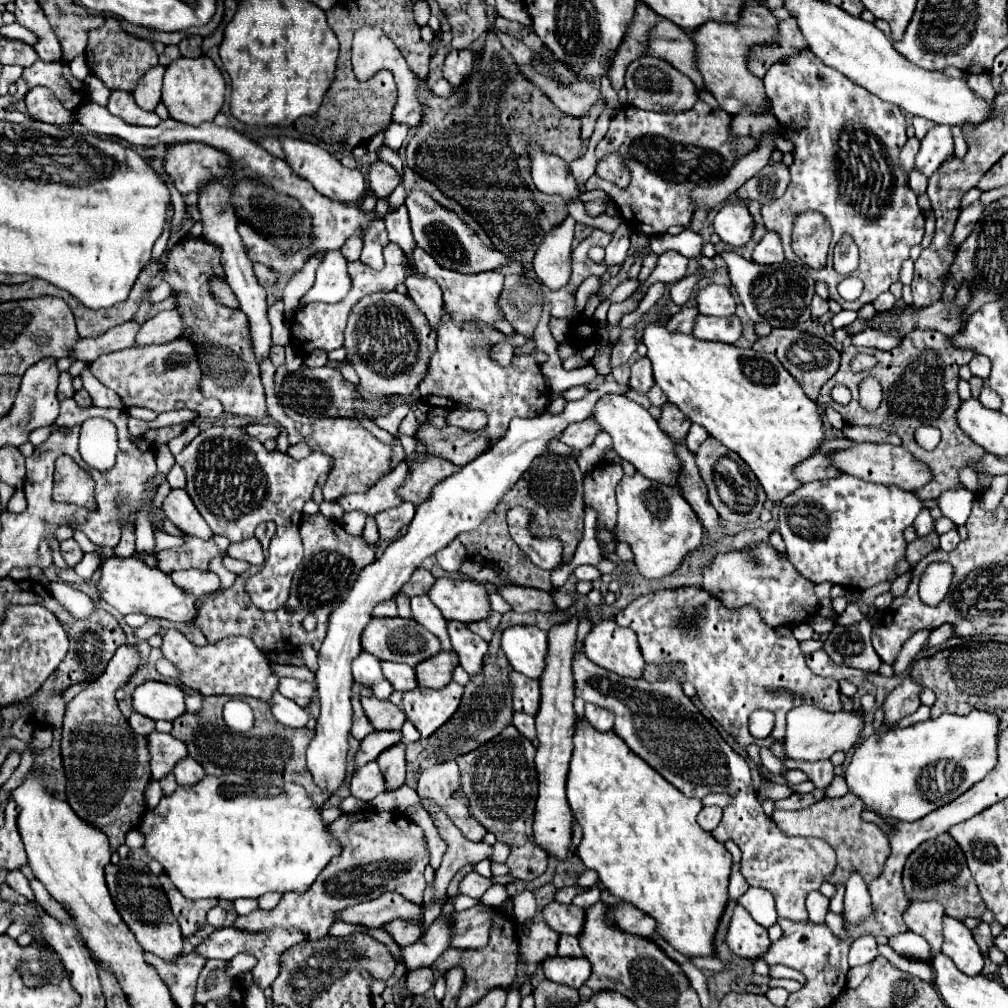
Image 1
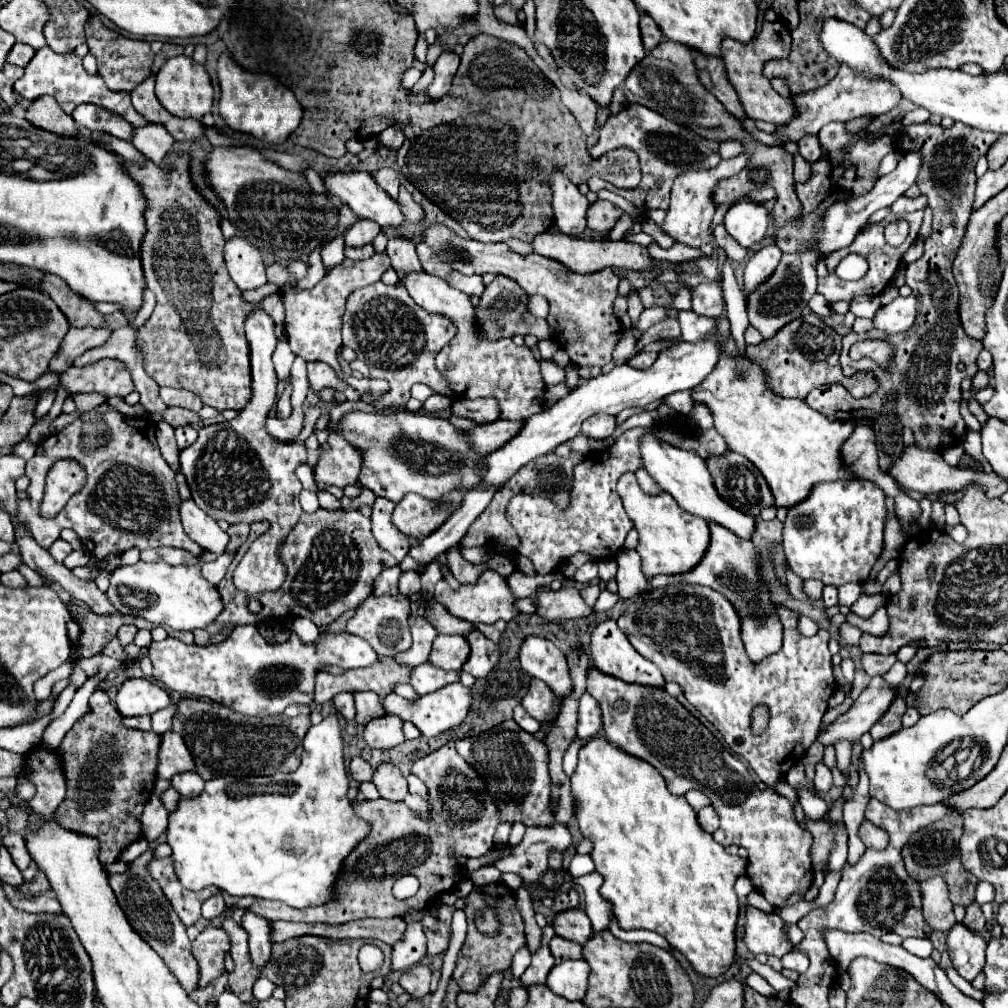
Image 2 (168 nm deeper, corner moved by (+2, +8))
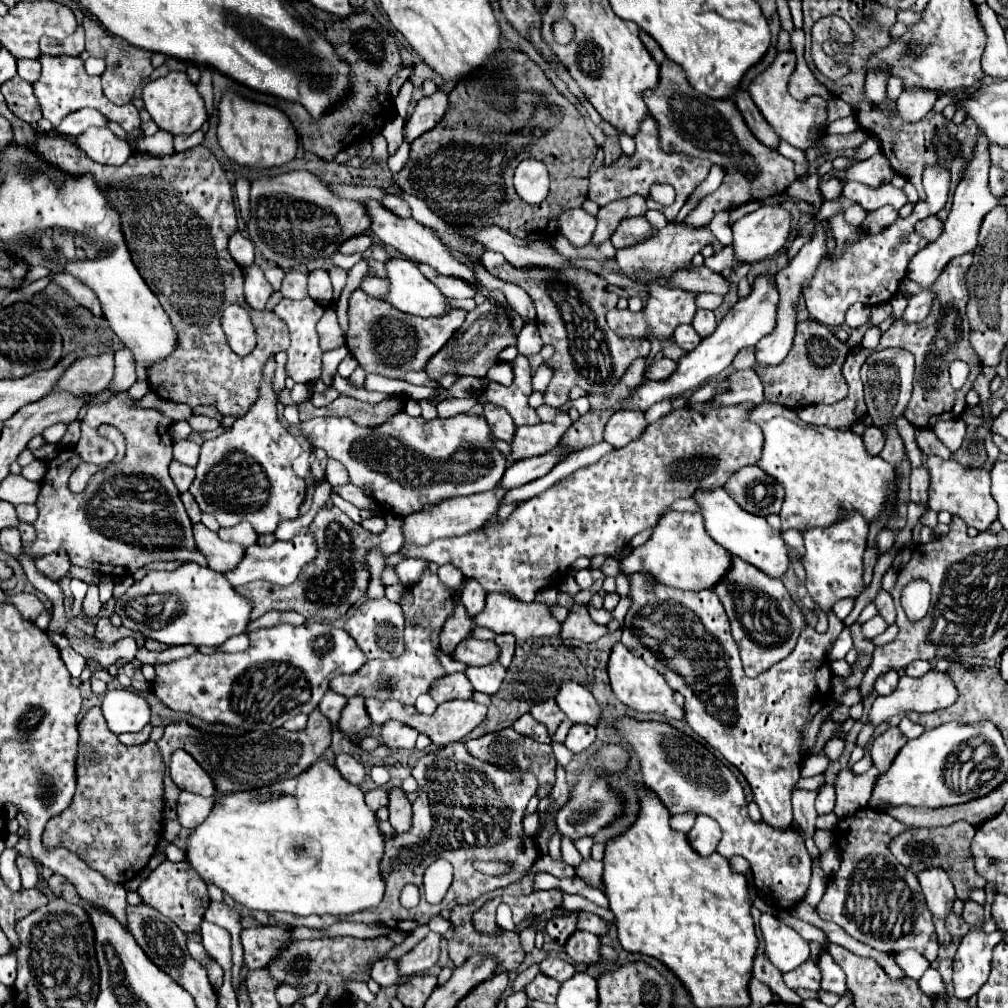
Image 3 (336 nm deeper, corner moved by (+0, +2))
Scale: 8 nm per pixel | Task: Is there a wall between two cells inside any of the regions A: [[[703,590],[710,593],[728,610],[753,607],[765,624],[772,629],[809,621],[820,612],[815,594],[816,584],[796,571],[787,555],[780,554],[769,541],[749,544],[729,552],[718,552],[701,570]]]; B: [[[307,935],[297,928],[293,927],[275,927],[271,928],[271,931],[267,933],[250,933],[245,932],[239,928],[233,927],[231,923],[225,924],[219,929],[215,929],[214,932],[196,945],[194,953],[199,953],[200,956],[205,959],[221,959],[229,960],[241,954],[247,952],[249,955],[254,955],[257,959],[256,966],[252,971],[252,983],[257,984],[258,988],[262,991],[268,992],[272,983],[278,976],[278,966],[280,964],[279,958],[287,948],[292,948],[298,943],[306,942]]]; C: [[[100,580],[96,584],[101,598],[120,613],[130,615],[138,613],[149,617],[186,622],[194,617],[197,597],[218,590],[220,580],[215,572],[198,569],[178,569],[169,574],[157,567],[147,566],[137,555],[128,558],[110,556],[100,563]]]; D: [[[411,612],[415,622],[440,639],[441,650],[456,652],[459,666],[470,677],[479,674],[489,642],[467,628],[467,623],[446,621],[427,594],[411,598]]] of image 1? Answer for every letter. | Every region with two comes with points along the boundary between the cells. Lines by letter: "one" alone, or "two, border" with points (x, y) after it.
A: one
B: one
C: two, border (169, 574), (171, 581), (175, 585), (196, 597)
D: two, border (447, 621), (446, 630), (453, 648)

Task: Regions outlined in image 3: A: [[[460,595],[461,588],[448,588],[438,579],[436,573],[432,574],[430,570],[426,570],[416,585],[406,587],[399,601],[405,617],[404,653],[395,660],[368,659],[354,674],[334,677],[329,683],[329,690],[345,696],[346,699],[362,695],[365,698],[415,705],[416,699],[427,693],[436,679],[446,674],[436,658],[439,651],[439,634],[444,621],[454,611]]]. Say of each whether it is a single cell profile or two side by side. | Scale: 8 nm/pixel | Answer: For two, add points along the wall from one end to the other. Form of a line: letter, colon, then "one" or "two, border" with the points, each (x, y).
A: one

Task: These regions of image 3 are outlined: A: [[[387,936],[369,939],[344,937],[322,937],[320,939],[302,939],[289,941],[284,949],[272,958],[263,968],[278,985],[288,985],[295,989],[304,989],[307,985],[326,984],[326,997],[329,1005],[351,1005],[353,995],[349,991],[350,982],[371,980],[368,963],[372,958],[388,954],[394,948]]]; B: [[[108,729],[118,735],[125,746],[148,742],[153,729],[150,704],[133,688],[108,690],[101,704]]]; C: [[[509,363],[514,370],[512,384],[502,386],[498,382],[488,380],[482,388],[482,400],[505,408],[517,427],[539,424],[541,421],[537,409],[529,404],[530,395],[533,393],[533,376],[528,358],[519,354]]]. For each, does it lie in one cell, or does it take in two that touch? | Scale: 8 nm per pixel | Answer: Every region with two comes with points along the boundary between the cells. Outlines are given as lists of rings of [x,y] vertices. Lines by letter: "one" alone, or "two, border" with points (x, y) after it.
A: one
B: two, border (149, 723), (137, 731), (126, 731), (118, 735)
C: one

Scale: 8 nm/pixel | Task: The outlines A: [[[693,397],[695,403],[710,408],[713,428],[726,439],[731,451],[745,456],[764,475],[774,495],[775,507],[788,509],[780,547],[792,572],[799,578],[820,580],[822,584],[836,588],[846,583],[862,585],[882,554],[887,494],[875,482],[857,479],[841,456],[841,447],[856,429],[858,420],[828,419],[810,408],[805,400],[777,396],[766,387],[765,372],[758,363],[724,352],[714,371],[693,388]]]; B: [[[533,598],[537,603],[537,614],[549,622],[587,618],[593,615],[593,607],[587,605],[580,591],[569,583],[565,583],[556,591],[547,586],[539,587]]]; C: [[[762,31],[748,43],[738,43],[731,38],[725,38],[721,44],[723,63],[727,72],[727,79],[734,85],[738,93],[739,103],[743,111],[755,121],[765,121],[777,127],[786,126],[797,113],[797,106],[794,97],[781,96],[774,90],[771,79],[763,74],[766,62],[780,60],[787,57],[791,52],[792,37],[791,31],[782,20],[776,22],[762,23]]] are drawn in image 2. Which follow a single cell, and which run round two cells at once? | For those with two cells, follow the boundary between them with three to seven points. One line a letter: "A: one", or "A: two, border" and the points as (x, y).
A: two, border (856, 479), (818, 482), (810, 489), (804, 499), (788, 509)
B: one
C: one

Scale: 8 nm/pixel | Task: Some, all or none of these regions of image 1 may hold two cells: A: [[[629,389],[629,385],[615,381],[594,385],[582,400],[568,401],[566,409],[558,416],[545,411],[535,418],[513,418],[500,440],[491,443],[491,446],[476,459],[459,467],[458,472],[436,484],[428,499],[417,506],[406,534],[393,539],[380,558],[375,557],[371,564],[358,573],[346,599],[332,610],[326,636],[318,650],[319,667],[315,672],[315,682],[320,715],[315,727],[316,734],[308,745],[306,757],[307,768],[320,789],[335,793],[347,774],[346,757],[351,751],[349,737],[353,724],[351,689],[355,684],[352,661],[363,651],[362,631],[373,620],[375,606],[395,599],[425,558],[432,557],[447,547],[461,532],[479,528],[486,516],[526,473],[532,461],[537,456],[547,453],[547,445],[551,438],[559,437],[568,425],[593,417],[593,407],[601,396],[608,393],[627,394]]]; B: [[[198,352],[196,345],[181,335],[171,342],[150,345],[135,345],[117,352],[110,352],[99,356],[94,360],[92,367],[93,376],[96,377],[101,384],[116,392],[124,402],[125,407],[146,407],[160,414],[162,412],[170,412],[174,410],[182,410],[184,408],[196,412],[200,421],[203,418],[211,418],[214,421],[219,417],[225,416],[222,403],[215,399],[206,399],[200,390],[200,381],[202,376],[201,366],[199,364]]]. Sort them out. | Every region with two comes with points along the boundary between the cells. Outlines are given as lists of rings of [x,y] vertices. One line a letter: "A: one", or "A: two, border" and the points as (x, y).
A: one
B: one

